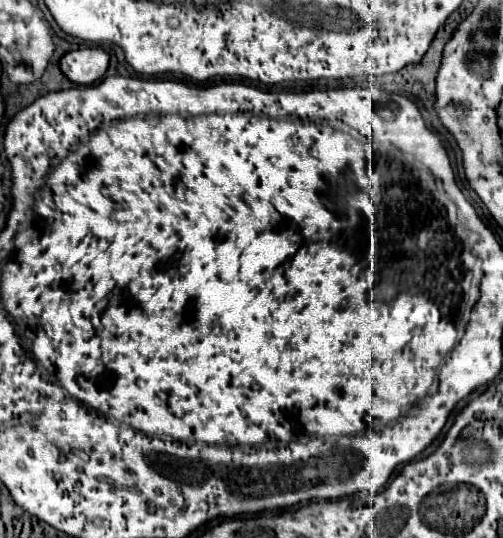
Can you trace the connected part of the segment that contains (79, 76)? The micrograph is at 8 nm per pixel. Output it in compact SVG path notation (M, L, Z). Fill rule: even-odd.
M85 47L67 53L61 59L61 71L77 85L91 85L105 75L109 53L99 47Z

